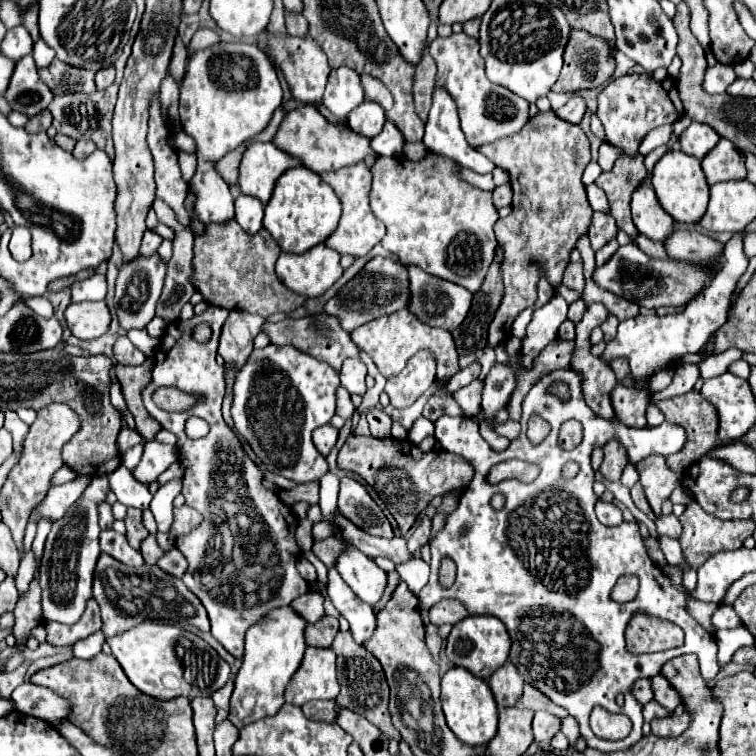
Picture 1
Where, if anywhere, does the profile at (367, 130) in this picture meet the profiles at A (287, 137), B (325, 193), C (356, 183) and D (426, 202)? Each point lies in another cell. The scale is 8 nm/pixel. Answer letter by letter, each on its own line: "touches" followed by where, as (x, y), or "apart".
A: touches (356, 132)
B: apart
C: apart
D: apart

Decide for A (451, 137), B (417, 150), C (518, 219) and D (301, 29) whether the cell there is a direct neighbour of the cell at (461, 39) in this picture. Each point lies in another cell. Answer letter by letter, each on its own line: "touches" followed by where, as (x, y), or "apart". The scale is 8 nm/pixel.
A: touches (458, 116)
B: apart
C: touches (505, 137)
D: apart

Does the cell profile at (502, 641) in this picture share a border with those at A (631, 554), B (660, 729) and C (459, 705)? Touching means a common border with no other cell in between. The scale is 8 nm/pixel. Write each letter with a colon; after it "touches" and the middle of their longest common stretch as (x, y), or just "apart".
A: touches (502, 623)
B: apart
C: touches (471, 672)

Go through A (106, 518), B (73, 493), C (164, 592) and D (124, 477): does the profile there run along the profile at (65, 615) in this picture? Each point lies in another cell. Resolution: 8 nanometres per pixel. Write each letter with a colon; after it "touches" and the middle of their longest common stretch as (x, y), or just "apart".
A: touches (98, 515)
B: touches (75, 501)
C: touches (93, 573)
D: touches (108, 482)

